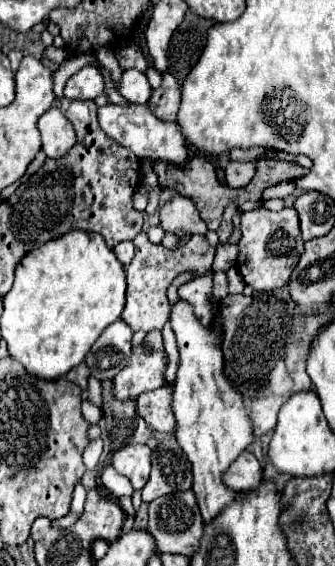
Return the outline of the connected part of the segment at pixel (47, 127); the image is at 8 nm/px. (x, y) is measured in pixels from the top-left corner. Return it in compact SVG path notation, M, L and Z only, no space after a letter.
M56 106L42 114L38 120L38 130L42 134L42 150L48 158L60 158L70 150L70 146L74 146L74 128Z

